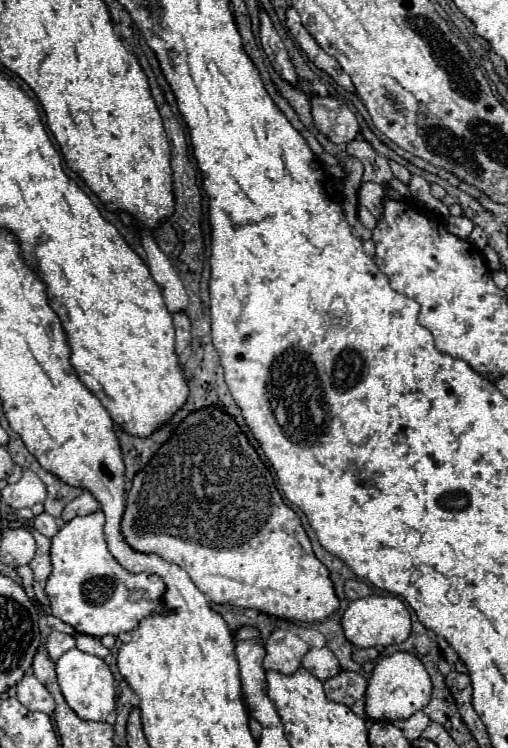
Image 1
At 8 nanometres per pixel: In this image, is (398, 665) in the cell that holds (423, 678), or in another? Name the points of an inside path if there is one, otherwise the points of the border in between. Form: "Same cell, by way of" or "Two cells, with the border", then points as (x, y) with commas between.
Same cell, by way of (414, 678)

